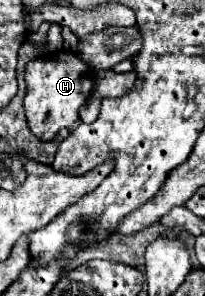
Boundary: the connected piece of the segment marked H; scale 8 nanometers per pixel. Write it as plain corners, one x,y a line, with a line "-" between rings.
62,51
56,57
34,59
26,65
28,91
24,97
24,113
30,131
38,139
50,141
62,127
72,129
78,123
78,111
94,87
94,81
86,81
88,71
90,67
74,51

